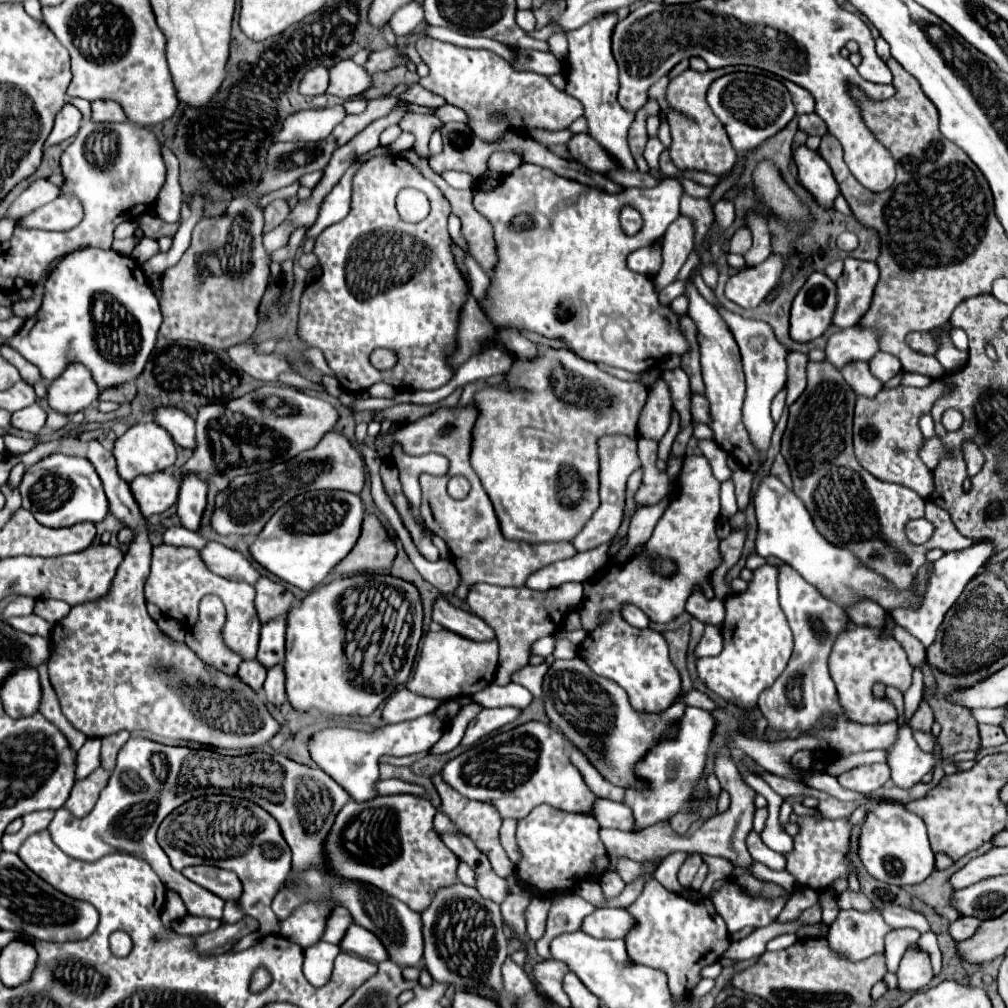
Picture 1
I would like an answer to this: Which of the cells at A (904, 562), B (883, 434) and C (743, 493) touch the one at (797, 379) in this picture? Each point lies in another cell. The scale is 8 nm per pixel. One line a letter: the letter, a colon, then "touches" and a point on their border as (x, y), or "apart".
A: touches (805, 384)
B: apart
C: apart

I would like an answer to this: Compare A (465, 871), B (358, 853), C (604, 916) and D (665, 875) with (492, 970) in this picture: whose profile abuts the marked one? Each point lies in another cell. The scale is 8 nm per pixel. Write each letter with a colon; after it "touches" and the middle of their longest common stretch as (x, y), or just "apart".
A: touches (466, 884)
B: touches (435, 892)
C: apart
D: apart

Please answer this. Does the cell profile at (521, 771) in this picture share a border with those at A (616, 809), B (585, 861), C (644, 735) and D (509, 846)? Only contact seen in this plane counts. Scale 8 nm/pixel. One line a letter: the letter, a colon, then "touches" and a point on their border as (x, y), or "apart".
A: touches (593, 806)
B: touches (558, 808)
C: touches (558, 730)
D: touches (510, 818)

